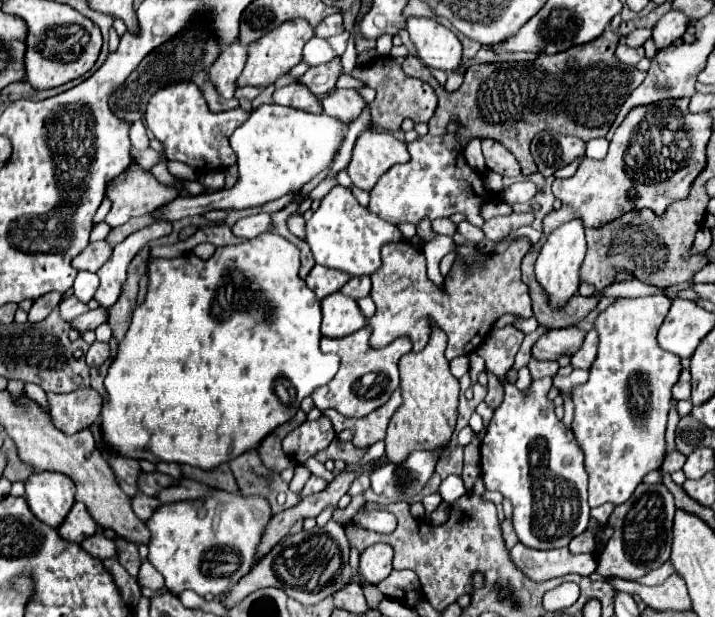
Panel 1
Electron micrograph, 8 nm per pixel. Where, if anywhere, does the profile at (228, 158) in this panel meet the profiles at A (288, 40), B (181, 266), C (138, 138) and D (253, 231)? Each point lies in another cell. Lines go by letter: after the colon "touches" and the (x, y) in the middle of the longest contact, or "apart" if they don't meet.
A: apart
B: apart
C: touches (146, 127)
D: apart

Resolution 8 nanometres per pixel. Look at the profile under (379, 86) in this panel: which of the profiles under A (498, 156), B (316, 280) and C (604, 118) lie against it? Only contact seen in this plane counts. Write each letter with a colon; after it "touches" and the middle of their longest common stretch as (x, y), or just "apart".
A: apart
B: apart
C: touches (425, 82)

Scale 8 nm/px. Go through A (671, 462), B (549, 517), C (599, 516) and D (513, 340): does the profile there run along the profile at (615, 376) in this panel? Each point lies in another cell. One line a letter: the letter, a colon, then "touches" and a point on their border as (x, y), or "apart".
A: touches (663, 461)
B: touches (584, 463)
C: touches (603, 504)
D: apart

